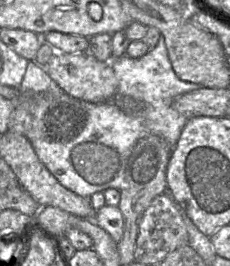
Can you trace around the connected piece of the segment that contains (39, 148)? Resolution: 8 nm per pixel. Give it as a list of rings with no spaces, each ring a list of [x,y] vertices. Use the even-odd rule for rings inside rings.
[[[162,35],[156,47],[144,56],[112,57],[110,63],[118,80],[117,93],[143,103],[139,114],[127,115],[113,101],[97,104],[80,101],[86,112],[86,123],[76,136],[64,142],[30,141],[39,160],[59,183],[85,198],[108,188],[122,188],[128,158],[139,139],[154,134],[174,147],[189,119],[172,107],[172,101],[178,95],[203,88],[200,84],[185,82],[177,77]]]

